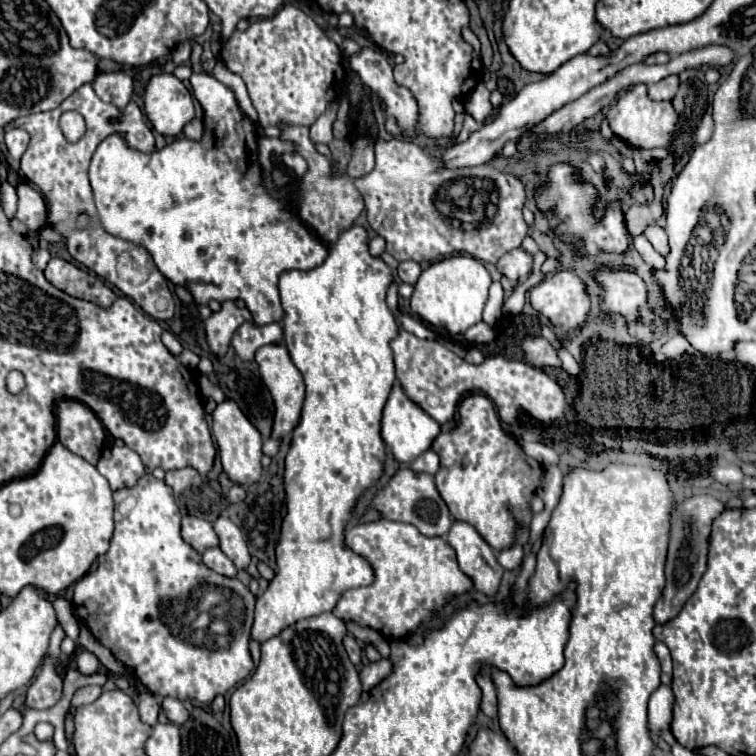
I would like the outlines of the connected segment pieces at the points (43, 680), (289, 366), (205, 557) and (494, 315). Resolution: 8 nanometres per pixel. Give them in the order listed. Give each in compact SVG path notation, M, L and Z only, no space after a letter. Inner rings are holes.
M58 625L50 637L50 647L46 659L42 661L40 675L30 683L26 693L26 705L32 709L50 709L62 693L62 679L56 673L58 657L60 657L60 643L64 639L64 629Z
M266 345L256 353L256 363L260 365L262 381L270 389L270 395L274 399L274 425L272 425L272 435L268 443L264 443L264 455L274 457L280 451L280 441L284 435L290 435L294 427L300 421L300 411L302 411L302 401L304 401L304 381L302 375L298 373L296 365L290 361L290 355L284 345Z
M212 547L212 549L206 549L202 553L202 561L206 567L210 567L212 571L220 573L220 575L226 575L226 577L234 577L236 575L236 567L234 563L222 553L220 547Z
M492 283L492 287L490 287L490 299L488 299L486 307L484 307L484 323L488 323L490 327L494 327L494 323L502 315L502 301L504 301L502 285L500 283Z

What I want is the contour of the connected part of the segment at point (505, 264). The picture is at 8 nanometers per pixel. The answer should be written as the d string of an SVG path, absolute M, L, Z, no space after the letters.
M518 247L518 249L512 249L510 253L502 255L496 261L496 269L510 281L518 281L520 277L528 277L532 273L532 261L534 261L532 255Z

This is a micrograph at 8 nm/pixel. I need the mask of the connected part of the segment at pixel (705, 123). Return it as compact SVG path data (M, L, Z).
M704 113L700 125L698 125L696 133L694 133L694 145L702 145L702 143L706 143L706 141L712 137L712 129L714 129L712 117L710 117L710 113Z

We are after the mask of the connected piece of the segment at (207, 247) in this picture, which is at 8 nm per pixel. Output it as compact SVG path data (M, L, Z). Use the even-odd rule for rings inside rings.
M192 73L190 85L204 109L202 141L178 137L160 151L142 153L128 147L118 133L108 135L96 147L90 163L90 183L98 217L110 235L148 249L160 273L174 285L184 285L192 293L194 303L206 305L212 299L220 303L242 299L252 313L254 323L268 325L282 321L284 309L278 295L280 273L288 269L318 267L326 259L326 247L320 241L314 241L310 229L306 229L296 215L264 191L260 183L254 125L246 117L244 133L244 115L234 93L206 73Z

